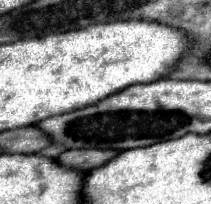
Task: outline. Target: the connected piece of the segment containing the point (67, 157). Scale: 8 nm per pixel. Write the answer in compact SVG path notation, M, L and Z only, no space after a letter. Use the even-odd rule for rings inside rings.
M66 150L62 152L56 162L66 166L66 168L72 168L72 170L78 170L78 172L88 172L92 168L98 168L102 164L106 164L108 160L114 158L114 150Z

